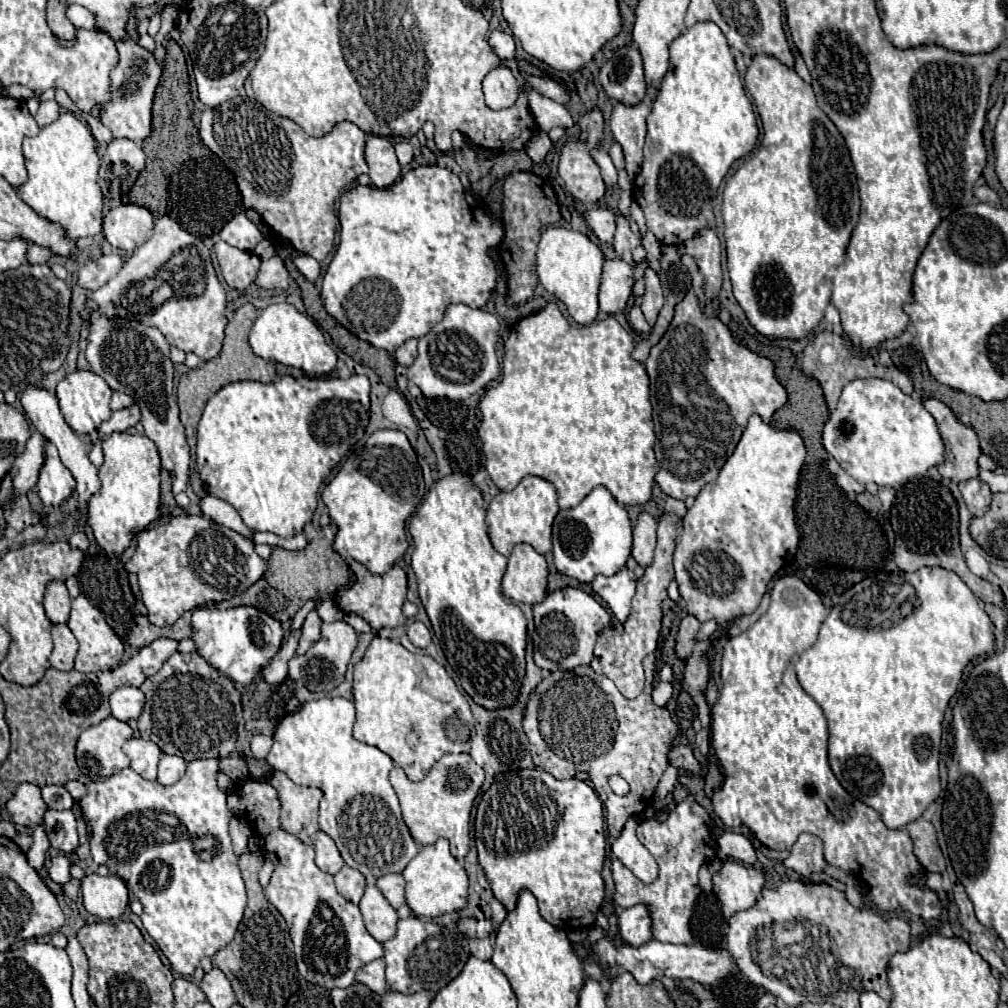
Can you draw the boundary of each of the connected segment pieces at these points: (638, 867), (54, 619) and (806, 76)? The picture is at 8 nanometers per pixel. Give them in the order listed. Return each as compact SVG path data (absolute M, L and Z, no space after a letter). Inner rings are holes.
M629 817L623 827L623 833L613 841L611 853L627 869L631 869L633 875L639 877L643 883L653 883L659 877L659 867L651 857L651 853L637 841L635 829L637 829L637 821Z
M49 583L43 605L45 605L45 613L47 613L47 617L53 625L67 623L69 621L71 599L69 599L65 583Z
M793 52L794 58L795 58L795 65L794 69L796 73L806 82L811 83L812 78L809 73L809 70L807 69L807 66L805 65L804 60L802 59L801 55L798 52Z

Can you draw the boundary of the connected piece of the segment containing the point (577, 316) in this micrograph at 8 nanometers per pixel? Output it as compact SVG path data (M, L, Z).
M547 227L541 235L539 249L537 249L539 283L567 305L569 315L579 325L589 325L599 315L597 291L599 291L603 263L605 263L605 257L601 249L587 235L579 231L565 229L565 227Z

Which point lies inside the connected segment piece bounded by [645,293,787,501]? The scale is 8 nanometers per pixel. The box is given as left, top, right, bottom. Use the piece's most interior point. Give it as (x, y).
(704, 386)

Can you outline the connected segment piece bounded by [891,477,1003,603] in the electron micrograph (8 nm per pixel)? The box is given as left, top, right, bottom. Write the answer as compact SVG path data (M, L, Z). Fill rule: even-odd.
M921 477L921 479L911 479L905 485L897 489L895 505L891 509L891 525L897 535L895 539L895 551L893 551L893 561L901 571L917 571L927 565L943 567L949 571L955 571L967 587L973 591L975 597L981 601L1003 601L1001 589L993 587L989 581L973 575L963 559L961 547L959 547L959 509L957 501L951 495L951 491L941 483L931 477ZM915 513L915 515L913 515ZM931 547L931 549L927 549Z

